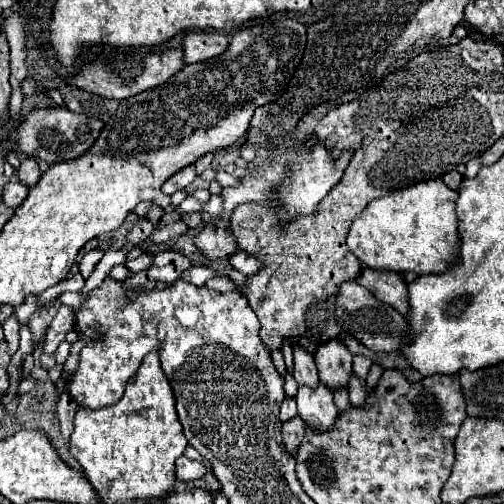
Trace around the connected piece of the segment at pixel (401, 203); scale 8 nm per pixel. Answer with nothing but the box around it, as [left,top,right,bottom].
[346,179,458,275]

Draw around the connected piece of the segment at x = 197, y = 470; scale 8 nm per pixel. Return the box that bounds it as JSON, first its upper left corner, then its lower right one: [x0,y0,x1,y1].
[176,455,206,481]

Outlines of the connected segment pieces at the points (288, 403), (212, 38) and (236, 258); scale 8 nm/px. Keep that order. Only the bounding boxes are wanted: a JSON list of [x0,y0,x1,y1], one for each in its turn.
[[278,399,298,423],[182,31,228,63],[230,249,260,275]]

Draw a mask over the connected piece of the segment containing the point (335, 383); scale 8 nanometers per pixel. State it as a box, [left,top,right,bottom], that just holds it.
[314,339,352,391]

